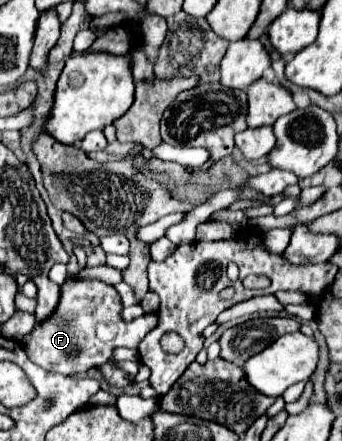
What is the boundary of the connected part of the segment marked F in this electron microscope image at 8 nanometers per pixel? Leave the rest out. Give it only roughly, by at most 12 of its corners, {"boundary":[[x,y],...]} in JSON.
{"boundary":[[65,279],[21,343],[61,375],[137,349],[155,313],[121,319],[115,287]]}

